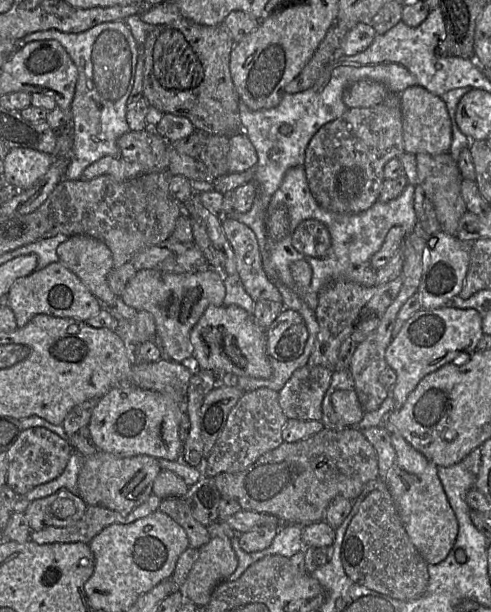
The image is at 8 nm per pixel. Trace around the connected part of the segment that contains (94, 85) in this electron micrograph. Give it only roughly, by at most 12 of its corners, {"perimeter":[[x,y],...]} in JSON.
{"perimeter":[[122,20],[57,40],[78,69],[67,180],[119,156],[140,54]]}

